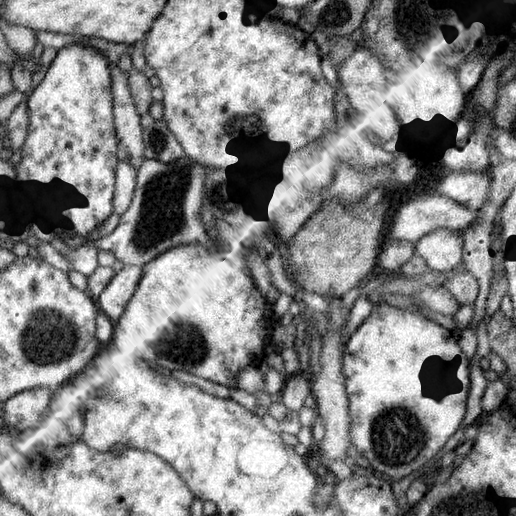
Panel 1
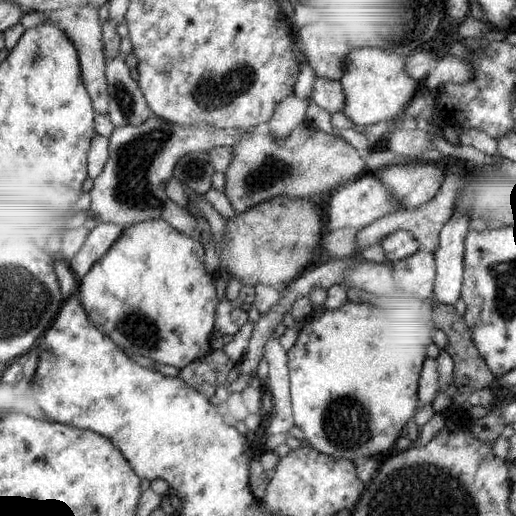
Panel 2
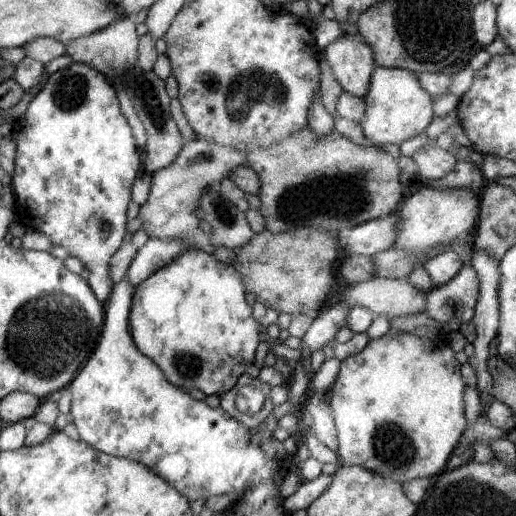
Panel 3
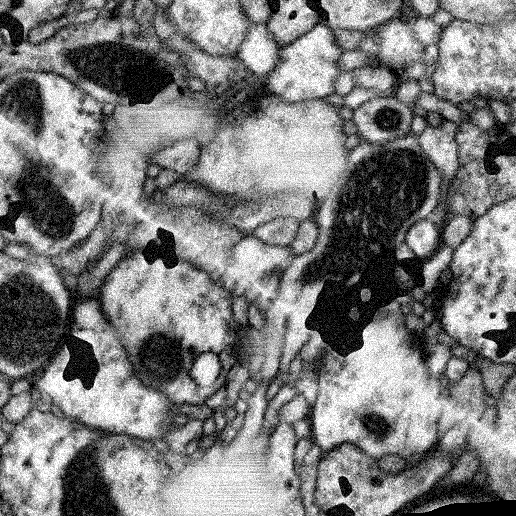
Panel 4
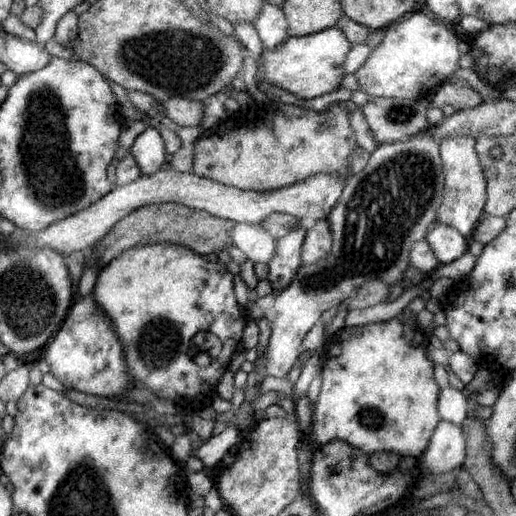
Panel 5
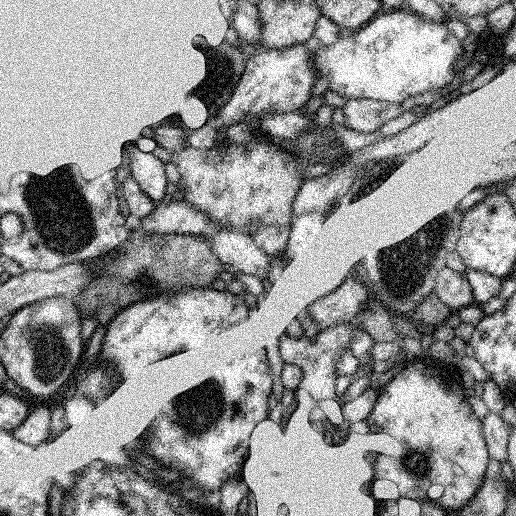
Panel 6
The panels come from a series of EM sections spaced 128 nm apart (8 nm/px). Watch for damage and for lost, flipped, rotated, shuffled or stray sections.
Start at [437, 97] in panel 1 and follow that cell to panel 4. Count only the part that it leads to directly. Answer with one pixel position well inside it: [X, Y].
[306, 69]

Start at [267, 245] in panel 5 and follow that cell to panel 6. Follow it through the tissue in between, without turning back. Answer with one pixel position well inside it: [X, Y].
[234, 248]

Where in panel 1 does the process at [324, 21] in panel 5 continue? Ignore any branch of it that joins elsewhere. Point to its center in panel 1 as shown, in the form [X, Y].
[362, 76]

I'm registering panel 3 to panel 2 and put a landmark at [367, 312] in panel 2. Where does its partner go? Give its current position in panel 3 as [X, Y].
[408, 333]

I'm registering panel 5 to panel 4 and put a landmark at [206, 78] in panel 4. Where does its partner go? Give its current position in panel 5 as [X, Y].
[230, 68]

